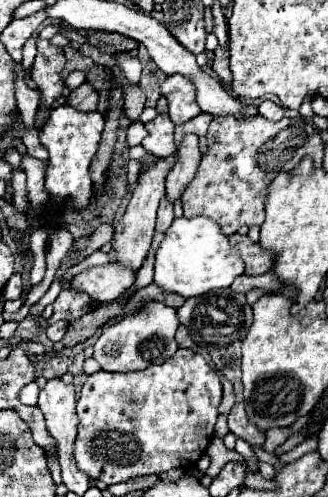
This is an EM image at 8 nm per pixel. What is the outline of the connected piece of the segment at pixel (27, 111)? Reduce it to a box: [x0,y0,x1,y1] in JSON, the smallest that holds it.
[16,64,40,128]

